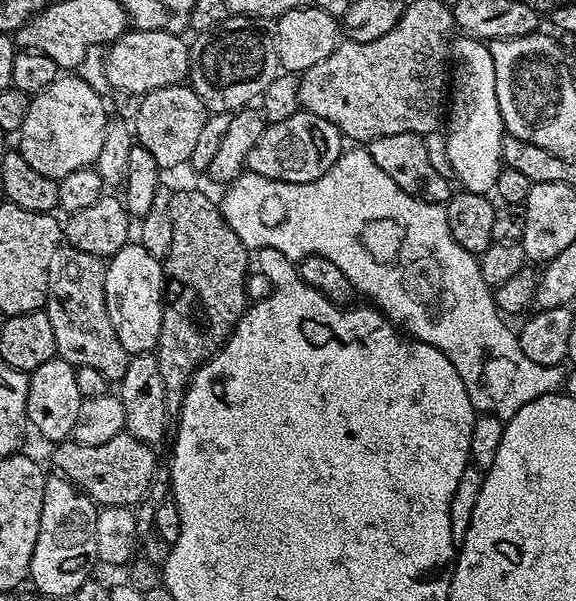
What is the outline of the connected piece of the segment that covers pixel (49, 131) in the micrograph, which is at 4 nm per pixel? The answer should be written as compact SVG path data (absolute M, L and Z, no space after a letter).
M61 75L46 87L46 91L29 100L26 119L18 134L18 152L41 175L57 179L65 177L70 171L95 166L98 151L102 151L102 139L106 139L109 120L110 113L103 96L86 87L80 77Z

